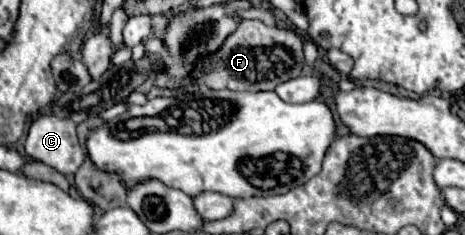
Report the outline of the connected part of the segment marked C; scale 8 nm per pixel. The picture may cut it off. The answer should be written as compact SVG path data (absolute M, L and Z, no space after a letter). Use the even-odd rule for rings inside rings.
M41 114L33 120L25 140L27 156L55 168L65 176L73 176L85 160L75 128L77 124L73 124L73 120Z

